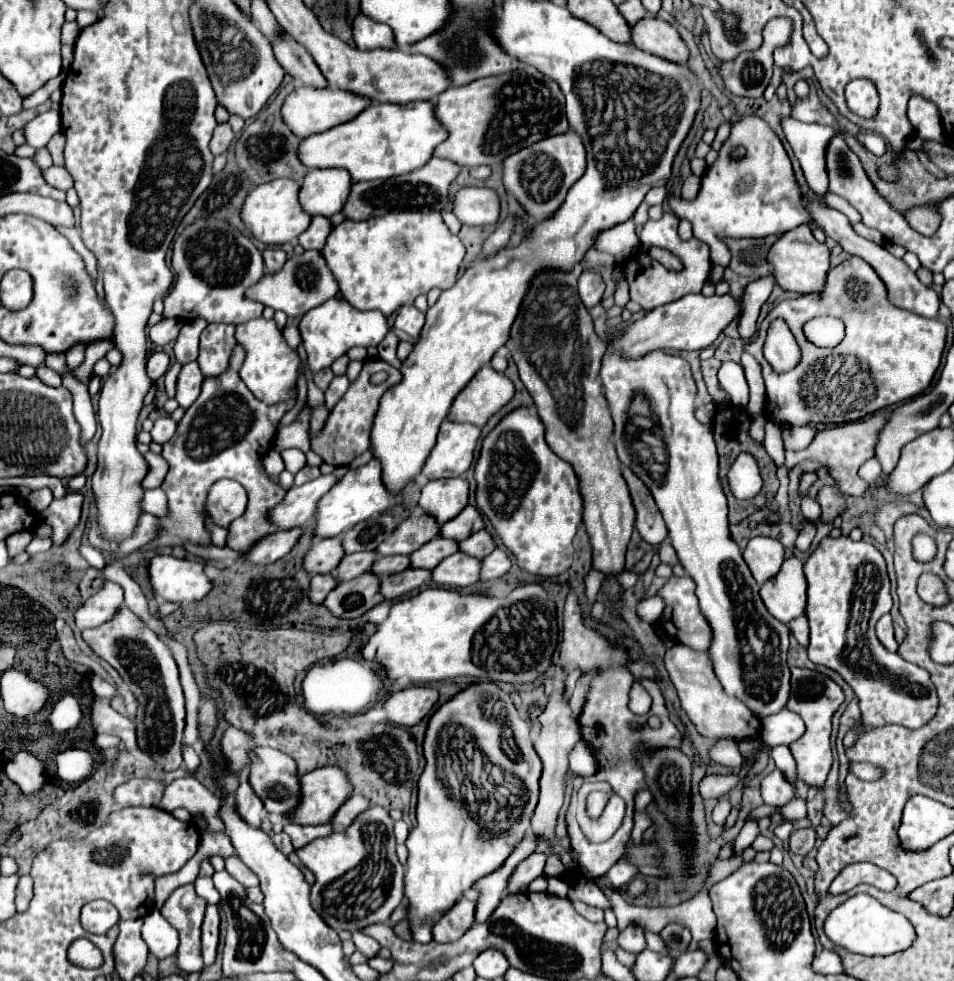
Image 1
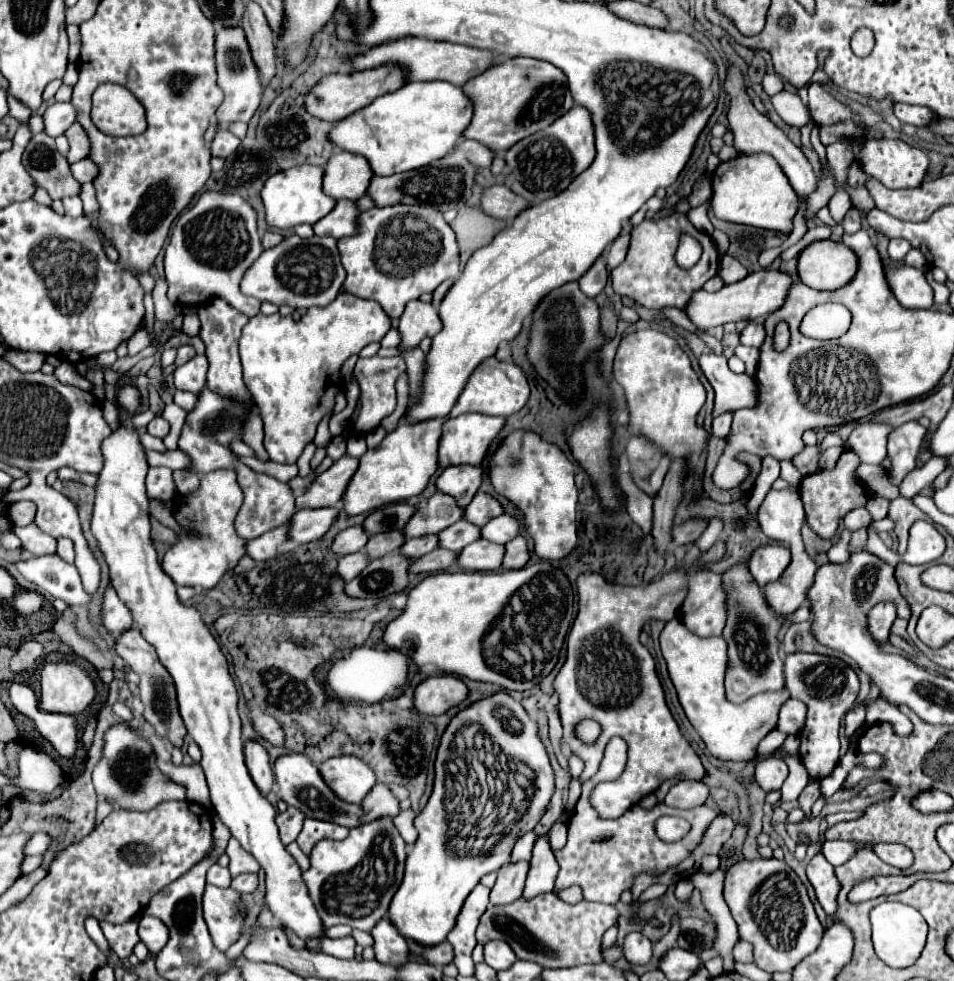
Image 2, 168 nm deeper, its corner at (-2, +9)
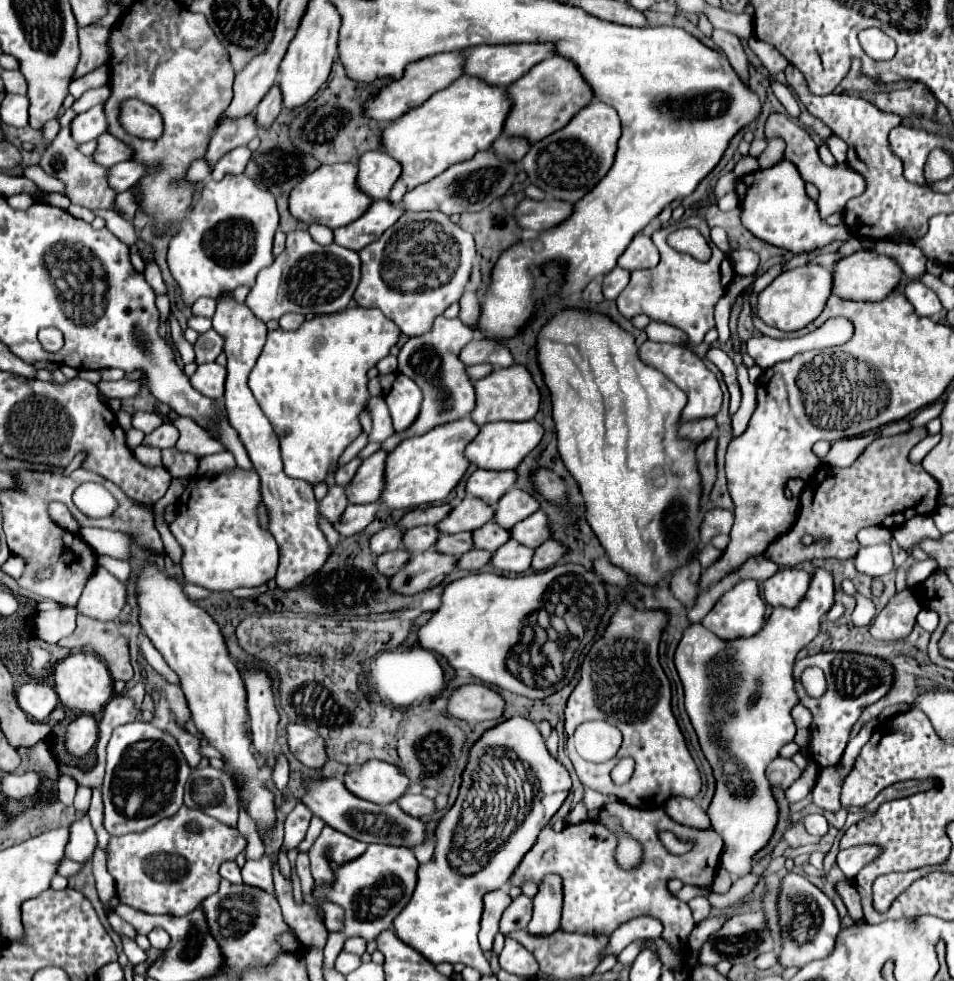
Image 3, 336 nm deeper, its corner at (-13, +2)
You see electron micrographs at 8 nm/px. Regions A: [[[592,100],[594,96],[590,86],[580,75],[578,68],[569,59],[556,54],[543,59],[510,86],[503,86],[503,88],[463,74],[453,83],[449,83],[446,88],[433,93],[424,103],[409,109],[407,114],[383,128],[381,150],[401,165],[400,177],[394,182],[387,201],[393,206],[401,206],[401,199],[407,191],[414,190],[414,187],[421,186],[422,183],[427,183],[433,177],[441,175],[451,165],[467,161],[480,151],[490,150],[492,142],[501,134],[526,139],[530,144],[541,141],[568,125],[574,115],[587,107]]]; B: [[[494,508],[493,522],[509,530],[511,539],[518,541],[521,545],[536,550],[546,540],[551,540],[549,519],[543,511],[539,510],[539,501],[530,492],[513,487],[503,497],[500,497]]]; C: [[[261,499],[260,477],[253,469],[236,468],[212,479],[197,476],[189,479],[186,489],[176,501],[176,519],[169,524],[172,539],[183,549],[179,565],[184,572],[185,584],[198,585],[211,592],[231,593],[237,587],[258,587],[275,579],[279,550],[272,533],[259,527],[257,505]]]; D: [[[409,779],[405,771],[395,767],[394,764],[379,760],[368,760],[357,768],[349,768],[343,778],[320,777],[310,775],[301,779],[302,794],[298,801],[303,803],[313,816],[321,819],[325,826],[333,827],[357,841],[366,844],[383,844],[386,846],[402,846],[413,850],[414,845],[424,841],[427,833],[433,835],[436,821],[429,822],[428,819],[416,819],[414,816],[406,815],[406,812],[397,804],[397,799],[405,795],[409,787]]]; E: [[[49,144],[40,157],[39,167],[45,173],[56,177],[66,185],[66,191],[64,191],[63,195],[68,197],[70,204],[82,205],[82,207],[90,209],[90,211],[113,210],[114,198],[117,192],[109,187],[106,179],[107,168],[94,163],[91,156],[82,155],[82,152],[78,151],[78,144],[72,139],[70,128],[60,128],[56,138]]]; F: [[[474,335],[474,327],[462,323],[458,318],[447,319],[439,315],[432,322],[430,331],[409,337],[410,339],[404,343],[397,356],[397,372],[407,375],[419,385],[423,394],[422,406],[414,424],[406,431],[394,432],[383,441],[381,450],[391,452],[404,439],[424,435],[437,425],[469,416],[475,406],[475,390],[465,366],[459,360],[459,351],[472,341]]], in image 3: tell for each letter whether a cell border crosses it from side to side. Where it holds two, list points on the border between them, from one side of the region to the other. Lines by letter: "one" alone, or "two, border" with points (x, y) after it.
A: two, border (503, 88), (510, 103), (510, 108), (502, 123), (502, 133)
B: two, border (539, 510), (516, 522), (508, 529)
C: one
D: two, border (343, 778), (343, 784), (351, 792), (364, 800), (380, 804), (396, 802)
E: one
F: one

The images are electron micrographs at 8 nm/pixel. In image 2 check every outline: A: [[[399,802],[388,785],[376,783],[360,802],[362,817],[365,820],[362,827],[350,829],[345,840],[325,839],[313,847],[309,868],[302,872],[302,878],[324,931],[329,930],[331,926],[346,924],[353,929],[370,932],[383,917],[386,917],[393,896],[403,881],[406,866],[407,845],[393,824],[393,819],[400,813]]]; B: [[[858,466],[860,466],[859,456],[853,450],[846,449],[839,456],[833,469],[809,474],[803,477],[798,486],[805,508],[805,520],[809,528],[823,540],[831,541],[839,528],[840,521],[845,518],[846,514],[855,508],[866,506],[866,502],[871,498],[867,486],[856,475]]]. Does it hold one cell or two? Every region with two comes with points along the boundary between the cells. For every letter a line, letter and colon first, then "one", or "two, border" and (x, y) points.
A: two, border (392, 819), (386, 816), (365, 822)
B: one

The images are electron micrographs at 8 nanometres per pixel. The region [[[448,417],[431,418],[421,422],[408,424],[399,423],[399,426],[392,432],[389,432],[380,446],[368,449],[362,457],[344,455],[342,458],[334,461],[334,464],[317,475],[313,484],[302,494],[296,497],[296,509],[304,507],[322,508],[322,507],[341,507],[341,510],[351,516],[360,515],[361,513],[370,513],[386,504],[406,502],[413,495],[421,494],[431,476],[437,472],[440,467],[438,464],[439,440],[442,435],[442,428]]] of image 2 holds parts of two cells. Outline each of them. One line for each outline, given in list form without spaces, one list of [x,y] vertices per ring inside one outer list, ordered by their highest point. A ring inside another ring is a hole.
[[[448,417],[431,418],[408,424],[401,422],[385,436],[380,446],[368,449],[366,454],[360,457],[359,468],[348,484],[341,510],[356,516],[375,511],[386,504],[406,502],[413,495],[421,494],[427,488],[431,476],[440,467],[439,440],[447,419]]]
[[[344,455],[342,458],[334,461],[334,464],[326,472],[317,475],[313,484],[296,497],[296,509],[304,507],[341,507],[345,491],[348,488],[348,484],[350,484],[352,476],[355,475],[355,472],[359,468],[359,463],[360,457],[350,455]]]

